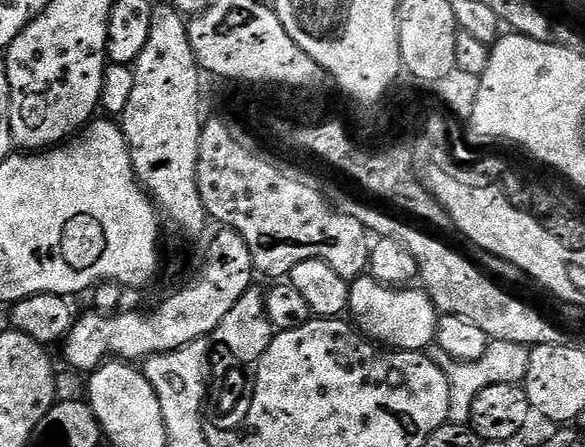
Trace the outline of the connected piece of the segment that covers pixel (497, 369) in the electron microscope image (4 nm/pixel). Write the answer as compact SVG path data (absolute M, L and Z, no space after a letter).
M512 340L491 341L479 359L463 362L454 359L437 344L431 345L428 350L430 359L441 368L448 380L448 388L450 389L448 396L449 421L469 423L472 400L476 400L476 392L484 392L484 388L488 388L488 384L525 383L530 351L531 347L524 344L512 344Z

